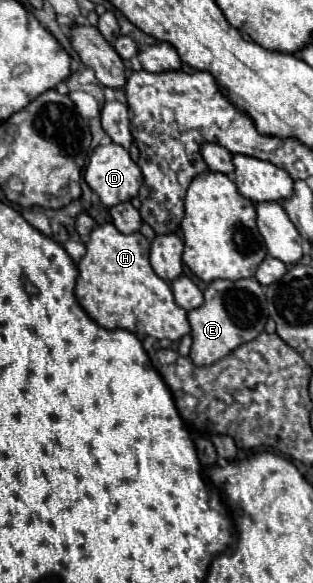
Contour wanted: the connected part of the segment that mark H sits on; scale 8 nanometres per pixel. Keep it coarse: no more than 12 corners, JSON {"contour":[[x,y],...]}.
{"contour":[[92,229],[76,299],[104,329],[180,341],[142,233]]}

